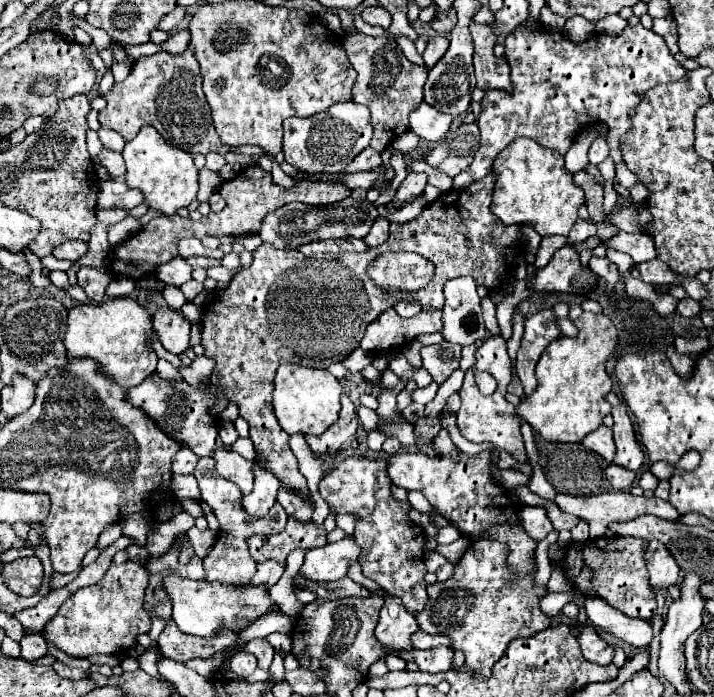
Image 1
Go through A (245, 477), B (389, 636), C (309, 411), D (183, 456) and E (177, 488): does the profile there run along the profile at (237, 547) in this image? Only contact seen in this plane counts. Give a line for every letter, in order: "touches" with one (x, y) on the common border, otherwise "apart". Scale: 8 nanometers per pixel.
A: touches (226, 479)
B: apart
C: apart
D: touches (195, 465)
E: touches (197, 484)

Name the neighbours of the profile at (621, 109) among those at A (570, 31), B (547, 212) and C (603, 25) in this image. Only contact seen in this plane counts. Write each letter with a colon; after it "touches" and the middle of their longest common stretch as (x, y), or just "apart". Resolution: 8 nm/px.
A: touches (575, 43)
B: touches (530, 139)
C: touches (611, 35)

